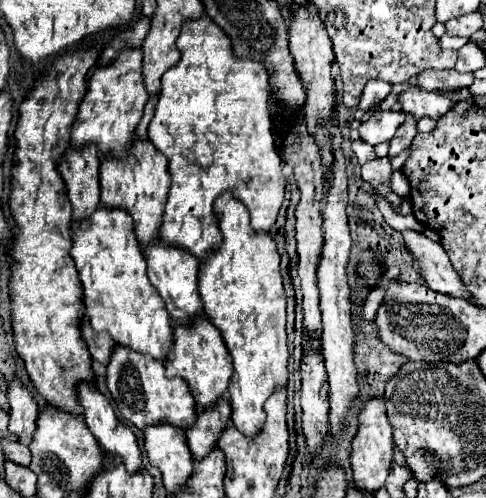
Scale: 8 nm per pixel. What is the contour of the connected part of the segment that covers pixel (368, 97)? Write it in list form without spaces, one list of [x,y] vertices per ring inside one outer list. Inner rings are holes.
[[[370,80],[362,92],[362,98],[360,98],[360,104],[358,108],[360,110],[368,110],[370,106],[378,104],[384,100],[384,96],[388,96],[392,92],[392,86],[386,84],[384,80]]]

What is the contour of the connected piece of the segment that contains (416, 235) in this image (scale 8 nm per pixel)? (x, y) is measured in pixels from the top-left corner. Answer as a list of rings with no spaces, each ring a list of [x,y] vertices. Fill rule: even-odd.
[[[404,230],[402,236],[406,248],[416,256],[428,288],[470,300],[470,294],[464,290],[458,274],[448,260],[448,254],[440,244],[434,244],[424,232],[418,230]]]

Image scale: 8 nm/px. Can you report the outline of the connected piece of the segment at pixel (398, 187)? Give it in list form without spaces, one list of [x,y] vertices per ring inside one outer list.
[[[396,170],[394,174],[392,174],[392,180],[390,180],[390,186],[392,186],[392,190],[394,192],[408,192],[408,182],[406,182],[406,178],[404,178],[404,174],[400,172],[400,170]]]

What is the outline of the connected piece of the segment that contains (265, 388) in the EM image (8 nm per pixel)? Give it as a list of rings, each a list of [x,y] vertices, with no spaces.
[[[222,194],[214,202],[214,210],[220,218],[220,232],[224,236],[222,246],[198,268],[198,288],[204,302],[204,312],[212,324],[220,330],[232,358],[234,376],[230,382],[230,406],[234,426],[250,438],[256,438],[264,428],[266,412],[264,402],[274,394],[276,388],[284,388],[288,382],[288,346],[286,346],[286,292],[280,274],[280,256],[276,252],[276,242],[266,232],[256,232],[250,226],[250,216],[244,204],[240,204],[230,194]]]

